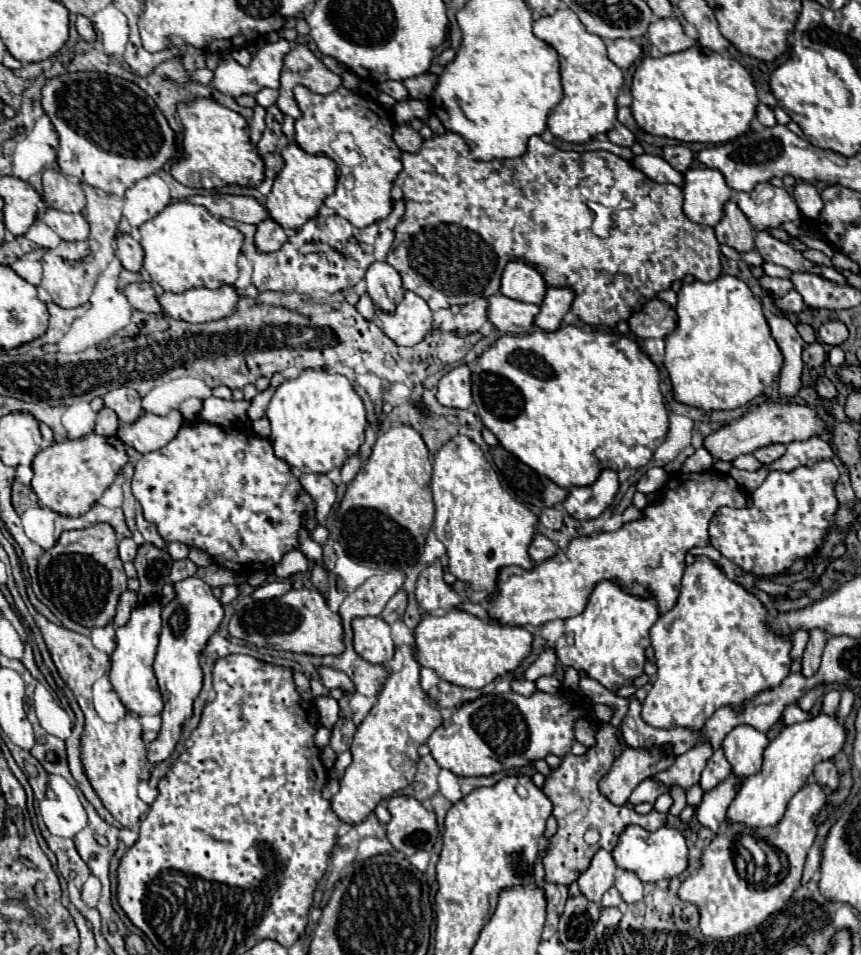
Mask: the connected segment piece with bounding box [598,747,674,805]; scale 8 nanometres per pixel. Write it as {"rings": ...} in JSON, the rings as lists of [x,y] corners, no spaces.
{"rings":[[[626,747],[620,757],[616,757],[612,769],[600,779],[600,793],[614,805],[626,805],[630,793],[640,781],[662,771],[662,767],[670,767],[672,761],[672,755],[658,755],[658,751],[638,751]]]}

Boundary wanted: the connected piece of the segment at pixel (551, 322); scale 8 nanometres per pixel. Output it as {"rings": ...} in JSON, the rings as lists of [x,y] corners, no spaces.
{"rings":[[[548,289],[540,305],[540,313],[534,317],[534,325],[544,331],[556,331],[562,323],[562,317],[570,311],[572,305],[570,289]]]}

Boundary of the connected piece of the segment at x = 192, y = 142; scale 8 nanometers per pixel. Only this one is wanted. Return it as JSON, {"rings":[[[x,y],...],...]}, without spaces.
{"rings":[[[196,99],[196,101],[190,101],[186,105],[180,105],[178,107],[178,117],[184,125],[184,153],[186,153],[186,157],[182,157],[180,161],[176,161],[172,165],[172,177],[176,181],[180,181],[186,187],[208,189],[210,191],[210,189],[220,189],[224,185],[258,187],[266,179],[264,161],[258,155],[258,149],[250,141],[248,123],[240,113],[236,113],[228,107],[222,107],[220,103],[216,103],[212,99]]]}

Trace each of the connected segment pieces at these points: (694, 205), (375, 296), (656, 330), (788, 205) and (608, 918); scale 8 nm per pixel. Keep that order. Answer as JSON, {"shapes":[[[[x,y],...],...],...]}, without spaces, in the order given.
{"shapes":[[[[698,167],[688,169],[684,173],[684,213],[690,221],[698,225],[714,227],[722,215],[724,205],[732,197],[732,189],[728,187],[724,175],[716,169]]],[[[376,261],[368,267],[366,287],[368,287],[368,295],[374,301],[376,309],[386,311],[386,313],[394,313],[396,305],[404,297],[402,279],[400,279],[398,271],[394,267],[390,267],[388,263]]],[[[652,299],[650,303],[644,305],[642,311],[632,315],[628,325],[630,325],[630,331],[640,339],[666,337],[670,335],[670,331],[674,331],[676,313],[664,301]]],[[[762,183],[750,193],[740,191],[736,195],[736,205],[758,231],[768,231],[786,221],[800,219],[800,211],[788,191],[770,183]]],[[[606,907],[600,913],[600,923],[604,927],[616,927],[620,923],[620,919],[622,919],[622,913],[618,907]]]]}

